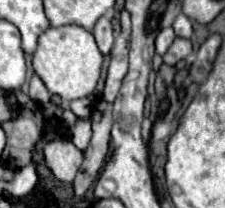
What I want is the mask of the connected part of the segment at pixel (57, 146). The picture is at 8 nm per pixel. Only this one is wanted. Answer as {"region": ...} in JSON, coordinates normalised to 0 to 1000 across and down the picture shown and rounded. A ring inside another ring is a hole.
{"region":[[[240,668],[196,707],[196,764],[249,861],[320,880],[373,745],[302,668]]]}

